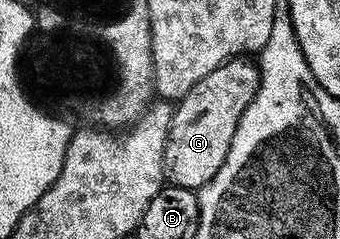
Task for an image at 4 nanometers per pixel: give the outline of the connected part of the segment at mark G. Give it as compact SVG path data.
M245 56L225 61L216 71L208 71L200 83L181 95L182 102L173 106L170 130L166 136L166 149L162 152L162 172L165 180L176 187L200 190L224 167L232 135L258 90L258 67Z

